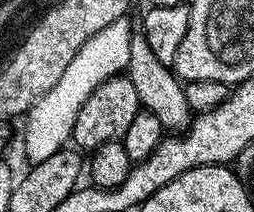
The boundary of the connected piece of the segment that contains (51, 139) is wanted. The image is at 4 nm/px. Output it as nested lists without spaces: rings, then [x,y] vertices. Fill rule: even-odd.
[[[124,18],[117,22],[109,22],[105,30],[93,34],[93,38],[89,38],[89,42],[85,42],[81,50],[77,50],[73,62],[69,62],[69,67],[53,85],[53,90],[49,90],[49,94],[45,94],[41,102],[37,102],[26,112],[27,125],[23,128],[23,152],[31,164],[45,162],[45,158],[57,154],[57,150],[64,148],[70,141],[73,122],[77,122],[77,114],[81,106],[85,106],[85,98],[89,98],[89,94],[93,94],[93,90],[97,90],[101,82],[126,73],[129,42],[133,31],[133,25],[129,21],[130,19]]]

